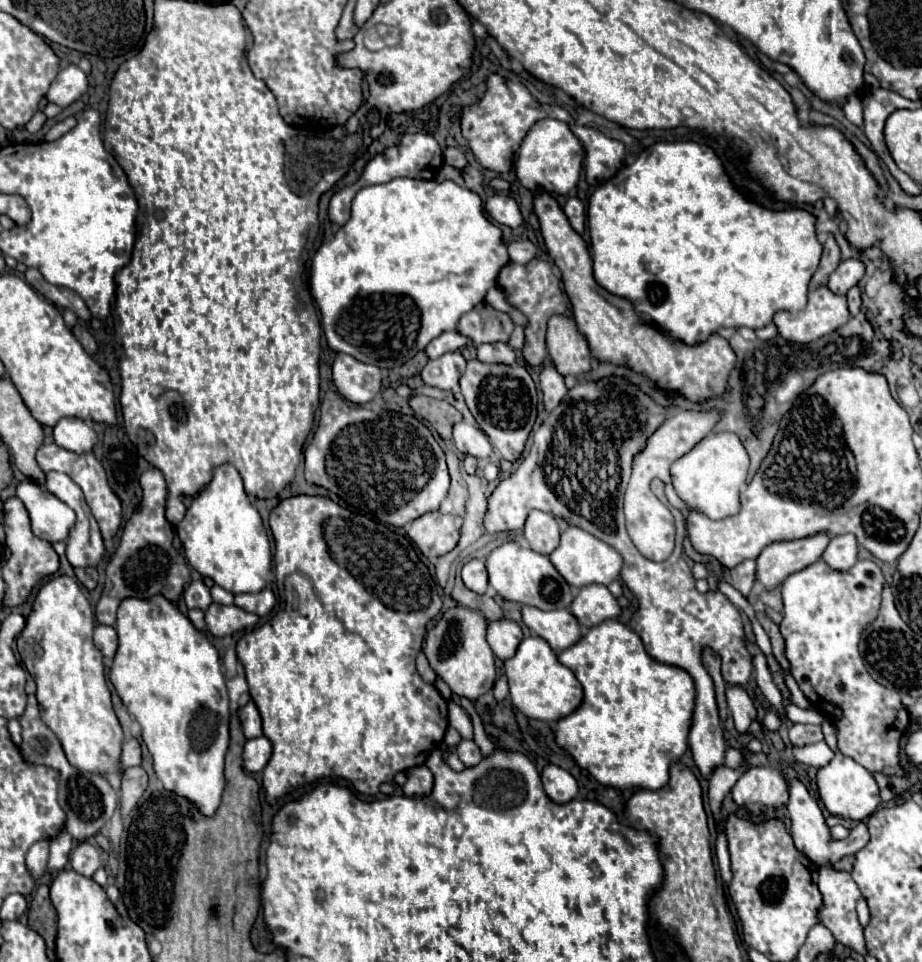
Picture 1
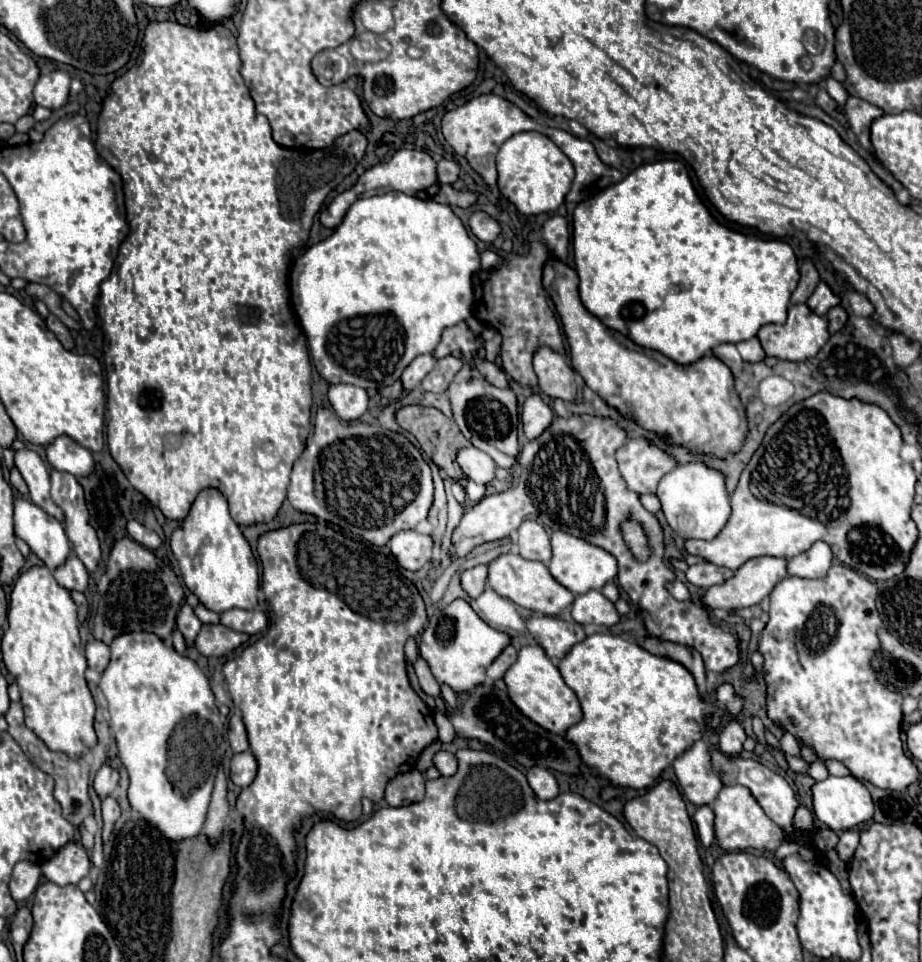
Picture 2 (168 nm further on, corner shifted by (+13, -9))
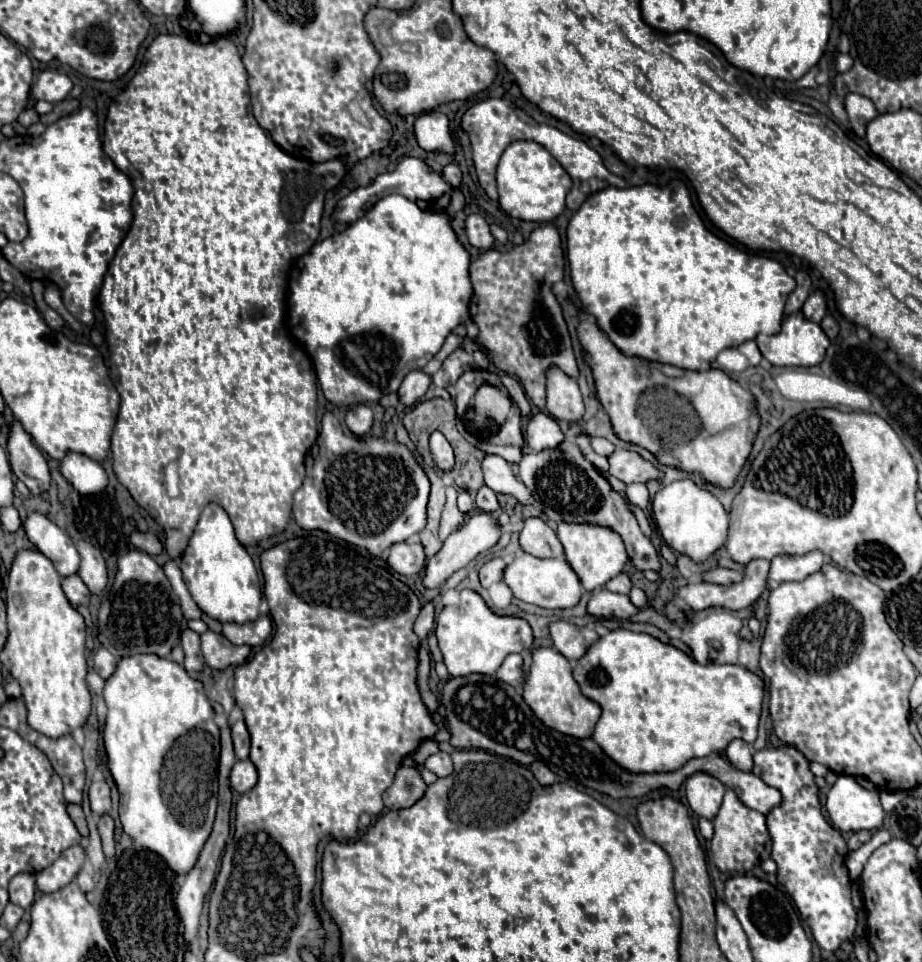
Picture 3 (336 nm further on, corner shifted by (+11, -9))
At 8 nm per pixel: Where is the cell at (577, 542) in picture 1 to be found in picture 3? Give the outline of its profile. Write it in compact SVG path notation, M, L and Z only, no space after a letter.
M558 524L556 534L564 546L564 556L570 568L576 572L580 584L588 592L604 588L606 582L618 576L628 562L628 554L620 536L608 528L592 528L590 524Z

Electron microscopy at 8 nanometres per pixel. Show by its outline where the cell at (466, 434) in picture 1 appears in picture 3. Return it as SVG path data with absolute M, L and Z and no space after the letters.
M492 454L484 456L482 472L484 472L484 484L488 488L492 488L494 492L510 494L510 496L518 498L522 504L530 502L528 490L524 488L522 482L518 482L518 478L512 474L512 470L504 458L492 456Z

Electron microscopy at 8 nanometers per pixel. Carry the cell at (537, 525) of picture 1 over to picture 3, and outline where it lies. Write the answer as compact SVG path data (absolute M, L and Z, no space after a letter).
M526 518L520 532L520 546L536 558L562 558L562 544L556 532L542 518Z

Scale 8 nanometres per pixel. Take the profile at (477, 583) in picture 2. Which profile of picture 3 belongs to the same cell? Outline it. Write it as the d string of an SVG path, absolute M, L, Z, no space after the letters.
M492 558L490 562L486 562L486 564L480 568L480 572L478 572L480 584L482 584L484 588L490 588L492 584L500 582L500 580L502 580L504 566L506 566L506 564L504 564L504 560L500 560L500 558Z

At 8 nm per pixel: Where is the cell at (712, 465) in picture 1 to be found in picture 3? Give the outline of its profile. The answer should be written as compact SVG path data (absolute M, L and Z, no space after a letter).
M684 478L670 482L658 490L652 500L652 514L656 526L666 540L666 544L680 554L690 556L692 560L706 560L712 556L726 540L728 532L728 512L720 504L720 500L708 490L700 488L694 480Z

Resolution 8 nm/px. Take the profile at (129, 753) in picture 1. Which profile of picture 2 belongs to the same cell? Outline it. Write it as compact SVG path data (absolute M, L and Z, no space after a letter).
M102 766L94 778L94 790L98 794L98 798L106 798L106 796L112 796L114 790L118 786L118 772L110 766Z

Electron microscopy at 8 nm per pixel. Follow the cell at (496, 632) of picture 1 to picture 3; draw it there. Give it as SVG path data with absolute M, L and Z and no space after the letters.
M508 654L502 666L496 672L498 680L504 680L506 684L512 684L514 688L522 686L522 656L520 654Z

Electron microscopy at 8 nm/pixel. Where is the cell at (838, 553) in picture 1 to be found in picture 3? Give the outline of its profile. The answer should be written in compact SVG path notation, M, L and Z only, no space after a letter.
M820 550L808 552L804 556L776 556L770 566L770 580L786 582L786 580L804 580L810 574L818 572L826 562Z

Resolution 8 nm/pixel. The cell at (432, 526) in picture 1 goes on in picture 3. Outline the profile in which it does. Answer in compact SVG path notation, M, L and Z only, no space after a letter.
M398 542L392 544L388 554L388 564L402 576L412 576L422 572L426 566L424 546L420 542Z

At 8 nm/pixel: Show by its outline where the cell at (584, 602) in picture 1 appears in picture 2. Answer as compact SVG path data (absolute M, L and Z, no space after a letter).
M590 590L586 594L576 596L572 604L572 618L580 624L596 624L596 626L614 626L620 620L620 614L600 590Z

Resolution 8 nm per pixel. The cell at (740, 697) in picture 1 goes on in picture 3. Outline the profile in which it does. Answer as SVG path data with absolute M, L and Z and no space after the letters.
M740 738L732 740L726 748L726 756L736 768L752 770L752 752L750 752L750 746L744 740L740 740Z

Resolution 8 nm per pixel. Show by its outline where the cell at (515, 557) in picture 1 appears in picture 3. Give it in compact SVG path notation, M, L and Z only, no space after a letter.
M522 554L514 558L506 568L504 568L504 582L510 586L512 594L528 604L548 608L548 610L564 610L564 608L574 608L582 596L582 586L576 580L576 574L572 568L568 568L568 562L562 558L534 558L530 554Z

